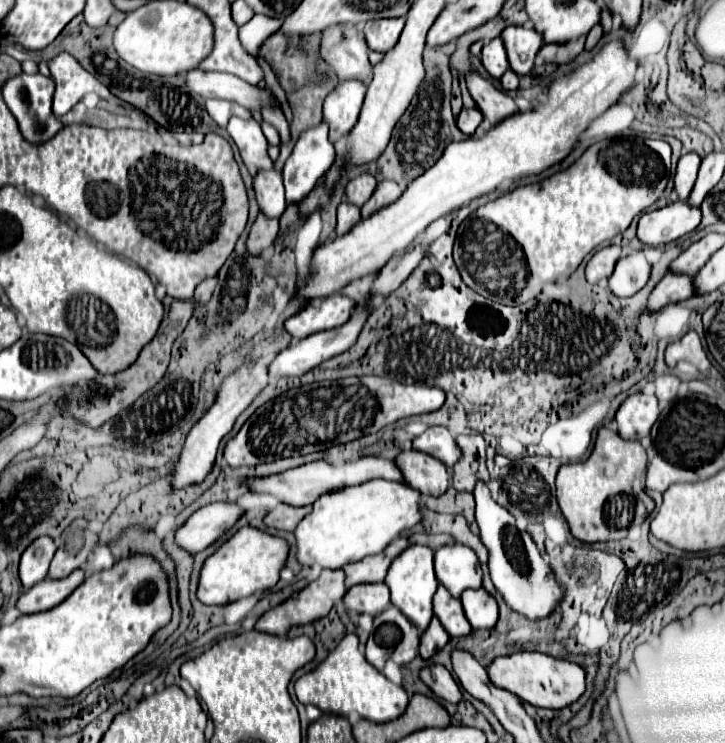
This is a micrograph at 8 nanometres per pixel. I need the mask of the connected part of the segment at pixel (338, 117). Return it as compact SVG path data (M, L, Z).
M345 81L327 95L323 105L323 121L329 125L329 139L333 143L347 135L357 123L365 89L367 87L359 81Z

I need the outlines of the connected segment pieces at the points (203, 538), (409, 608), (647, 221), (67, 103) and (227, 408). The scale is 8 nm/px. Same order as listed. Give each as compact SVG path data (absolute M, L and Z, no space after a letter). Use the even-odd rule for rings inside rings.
M217 501L205 505L177 531L177 543L191 553L199 553L223 537L243 515L245 509L237 503Z
M411 545L409 549L405 549L399 557L395 557L393 565L389 567L385 585L391 591L391 603L401 609L401 613L405 613L405 617L409 617L409 621L413 621L419 631L425 631L433 617L431 601L439 585L433 569L433 551L425 545Z
M675 201L651 213L645 213L639 219L637 237L643 245L665 245L691 231L701 223L701 211L687 205L685 201Z
M59 53L49 61L49 71L55 81L55 97L53 97L53 113L57 117L65 115L85 93L97 93L101 99L117 101L109 93L97 77L93 77L89 71L85 71L75 57L69 53Z
M245 365L241 367L237 373L229 375L223 385L221 391L217 395L217 401L213 403L213 407L199 419L199 423L189 431L185 447L181 451L179 461L173 467L173 483L181 489L187 487L191 483L199 483L205 479L205 475L211 471L213 463L215 463L215 453L219 447L219 441L231 431L235 419L239 417L239 413L255 399L255 395L269 383L269 375L267 375L267 365ZM249 383L247 391L241 391L241 385Z

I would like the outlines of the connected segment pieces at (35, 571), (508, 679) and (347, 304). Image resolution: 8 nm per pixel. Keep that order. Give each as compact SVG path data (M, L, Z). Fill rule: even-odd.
M39 537L25 549L19 565L19 577L25 589L31 589L37 581L47 577L47 569L55 551L57 545L51 537Z
M513 653L507 657L497 657L489 663L487 675L495 687L511 691L521 701L527 701L535 707L563 709L579 699L585 691L585 671L581 665L575 665L565 659L555 659L545 653Z
M329 295L319 305L307 305L285 321L285 329L293 339L305 339L313 333L341 327L349 321L355 301L345 295Z

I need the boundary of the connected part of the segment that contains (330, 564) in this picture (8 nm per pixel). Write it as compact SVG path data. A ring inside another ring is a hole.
M367 481L365 485L353 485L319 497L313 511L297 525L297 559L301 565L321 565L327 569L339 569L347 563L361 561L367 555L381 553L401 531L421 523L421 493L409 485L397 485L397 481Z

